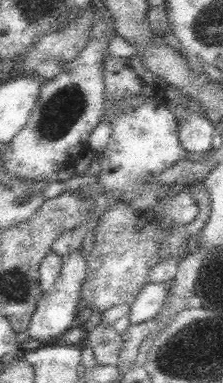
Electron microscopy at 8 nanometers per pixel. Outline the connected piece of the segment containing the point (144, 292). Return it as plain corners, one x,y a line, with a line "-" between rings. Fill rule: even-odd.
147,283
130,305
129,321
141,323
156,318
166,303
168,289
165,283

